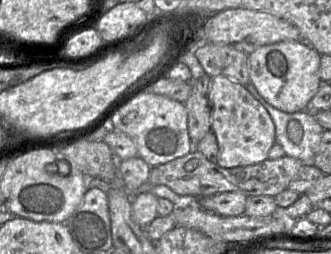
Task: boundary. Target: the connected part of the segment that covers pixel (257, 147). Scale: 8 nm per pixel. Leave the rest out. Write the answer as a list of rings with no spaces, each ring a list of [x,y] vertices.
[[[218,75],[211,78],[208,94],[211,108],[211,130],[218,143],[217,164],[223,168],[248,166],[268,159],[272,146],[276,143],[275,125],[263,105],[242,84]]]

